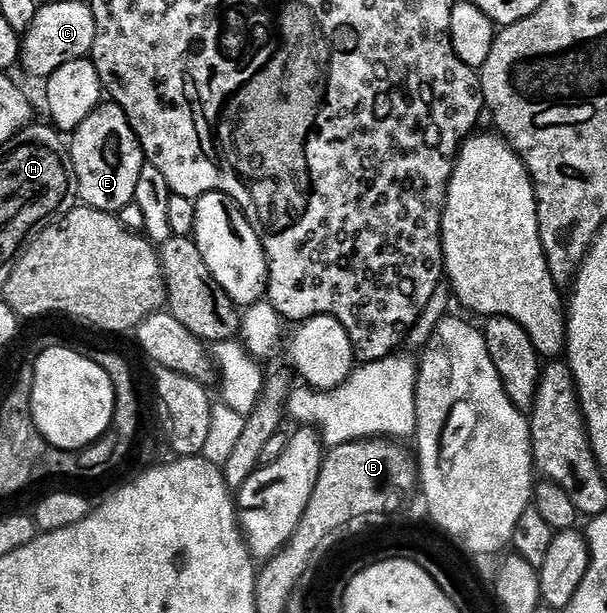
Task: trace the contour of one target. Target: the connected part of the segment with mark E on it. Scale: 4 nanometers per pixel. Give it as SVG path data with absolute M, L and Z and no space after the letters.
M100 102L98 107L81 121L81 125L70 136L69 167L77 184L77 195L86 206L98 211L118 213L135 198L137 177L145 166L139 139L129 125L129 117L116 103Z

